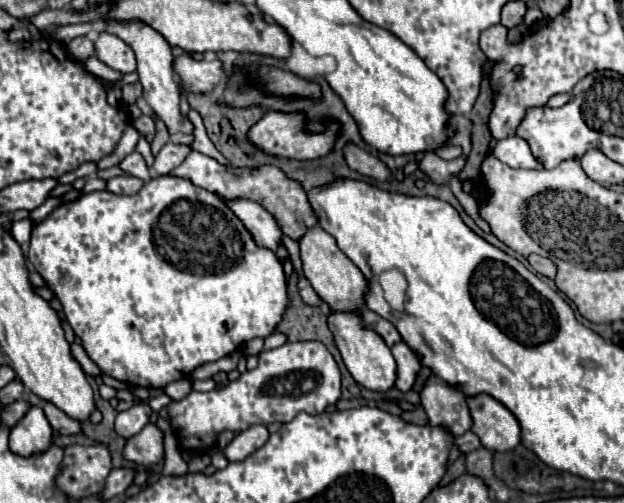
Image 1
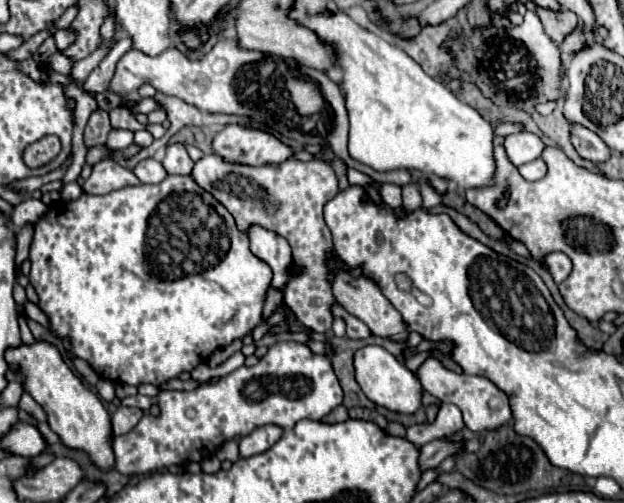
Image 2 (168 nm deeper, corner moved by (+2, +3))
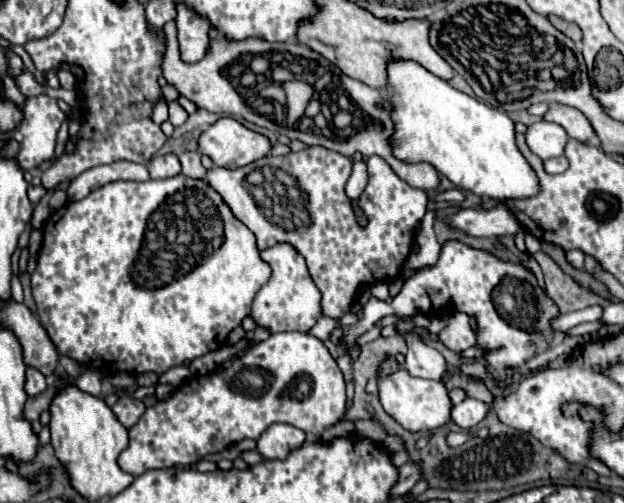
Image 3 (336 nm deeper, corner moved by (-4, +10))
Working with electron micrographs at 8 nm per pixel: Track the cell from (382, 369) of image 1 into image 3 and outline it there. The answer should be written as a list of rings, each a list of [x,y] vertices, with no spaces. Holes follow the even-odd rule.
[[[400,368],[396,374],[392,374],[392,378],[378,378],[378,392],[386,414],[410,432],[434,432],[450,422],[452,400],[446,386],[438,380],[414,378],[404,368]]]

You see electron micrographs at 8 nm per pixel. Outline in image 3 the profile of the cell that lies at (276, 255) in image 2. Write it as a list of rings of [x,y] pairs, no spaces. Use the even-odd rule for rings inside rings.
[[[288,244],[272,246],[272,250],[260,252],[260,258],[272,268],[272,276],[254,298],[252,314],[250,314],[252,320],[256,322],[256,326],[266,328],[272,334],[290,332],[290,330],[308,334],[312,326],[318,322],[318,318],[322,316],[322,306],[320,306],[322,294],[316,288],[314,280],[310,278],[304,258],[296,254],[296,250],[292,250],[292,246]]]

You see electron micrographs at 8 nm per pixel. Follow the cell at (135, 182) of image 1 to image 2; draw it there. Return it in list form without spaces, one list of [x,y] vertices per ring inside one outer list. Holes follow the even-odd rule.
[[[100,161],[92,167],[92,175],[86,179],[82,185],[84,193],[94,193],[94,195],[106,195],[130,185],[138,185],[138,177],[130,171],[120,167],[116,161]]]

